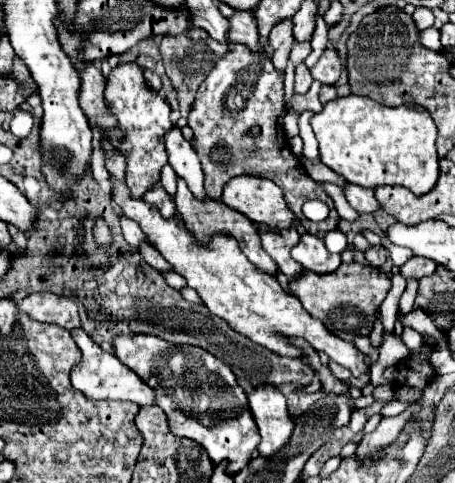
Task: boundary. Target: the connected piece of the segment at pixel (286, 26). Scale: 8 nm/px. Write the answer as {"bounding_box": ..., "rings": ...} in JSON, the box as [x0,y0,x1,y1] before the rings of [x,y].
{"bounding_box":[268,19,294,71],"rings":[[[288,19],[288,21],[278,23],[278,27],[272,29],[268,43],[274,49],[274,55],[272,55],[274,67],[280,69],[280,71],[284,71],[286,69],[286,63],[288,63],[288,55],[290,55],[292,43],[294,43],[294,37],[292,37],[292,21]]]}

